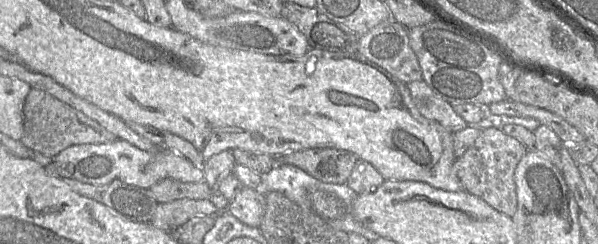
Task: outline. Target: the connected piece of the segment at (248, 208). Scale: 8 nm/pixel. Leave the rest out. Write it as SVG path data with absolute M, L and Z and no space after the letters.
M242 187L226 209L243 224L251 227L259 227L264 210L265 194L248 187Z

